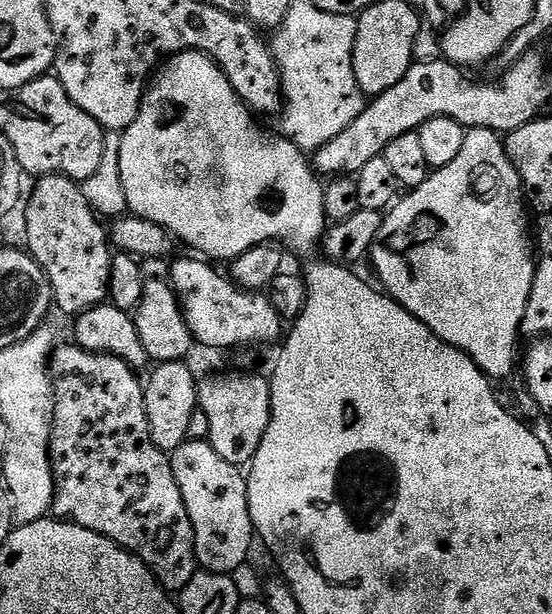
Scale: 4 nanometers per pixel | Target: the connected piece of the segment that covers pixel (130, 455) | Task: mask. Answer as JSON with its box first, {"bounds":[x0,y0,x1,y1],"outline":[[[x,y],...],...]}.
{"bounds":[49,302,199,594],"outline":[[[112,302],[97,304],[93,308],[88,308],[76,317],[74,324],[77,325],[73,328],[73,336],[77,339],[78,346],[86,348],[89,352],[84,352],[83,349],[69,344],[66,348],[64,346],[58,347],[49,362],[49,370],[53,378],[53,433],[49,439],[49,457],[53,463],[52,515],[58,520],[68,520],[70,524],[78,524],[87,530],[95,530],[95,534],[103,534],[109,540],[114,540],[120,548],[126,548],[133,555],[138,556],[149,567],[153,577],[157,579],[157,583],[166,592],[179,594],[185,589],[187,582],[191,582],[193,575],[199,571],[199,565],[195,554],[191,518],[187,514],[187,506],[183,506],[183,494],[179,494],[179,482],[175,482],[173,468],[169,465],[169,456],[161,452],[159,446],[155,446],[155,442],[151,438],[151,430],[147,422],[147,410],[145,409],[143,380],[142,377],[139,378],[133,373],[133,368],[141,368],[144,364],[150,363],[149,355],[147,350],[143,350],[143,341],[139,338],[139,330],[135,330],[132,315],[119,310]]]}

